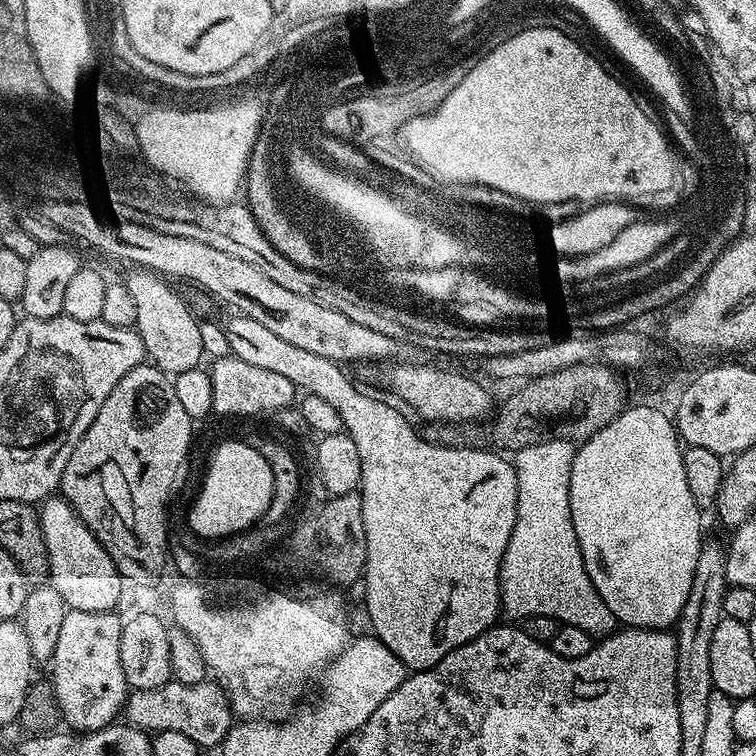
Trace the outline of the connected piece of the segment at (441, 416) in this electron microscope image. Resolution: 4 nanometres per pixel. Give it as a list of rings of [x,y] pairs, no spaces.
[[[391,363],[385,367],[388,369],[381,374],[380,382],[424,418],[423,421],[466,424],[483,421],[493,411],[491,394],[474,377],[463,376],[460,372],[451,372],[448,368],[442,369],[420,363]]]

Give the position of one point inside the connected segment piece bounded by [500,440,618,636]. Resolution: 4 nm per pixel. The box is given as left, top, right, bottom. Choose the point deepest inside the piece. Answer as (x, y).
(543, 570)

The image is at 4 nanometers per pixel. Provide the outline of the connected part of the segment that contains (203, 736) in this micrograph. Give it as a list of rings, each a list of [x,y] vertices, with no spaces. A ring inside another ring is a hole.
[[[206,678],[197,684],[170,682],[154,690],[132,690],[123,715],[134,728],[142,728],[149,734],[162,730],[175,730],[185,738],[191,738],[202,750],[215,749],[223,744],[226,734],[234,723],[234,713],[228,705],[228,696],[219,684]]]

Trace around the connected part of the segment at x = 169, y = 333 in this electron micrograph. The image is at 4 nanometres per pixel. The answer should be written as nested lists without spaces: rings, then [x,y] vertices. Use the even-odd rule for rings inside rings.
[[[145,266],[133,267],[131,271],[122,283],[130,290],[134,307],[138,309],[134,327],[142,338],[147,359],[165,374],[201,367],[206,356],[199,333],[201,321],[192,317],[187,302],[168,285],[171,283],[163,275]]]

